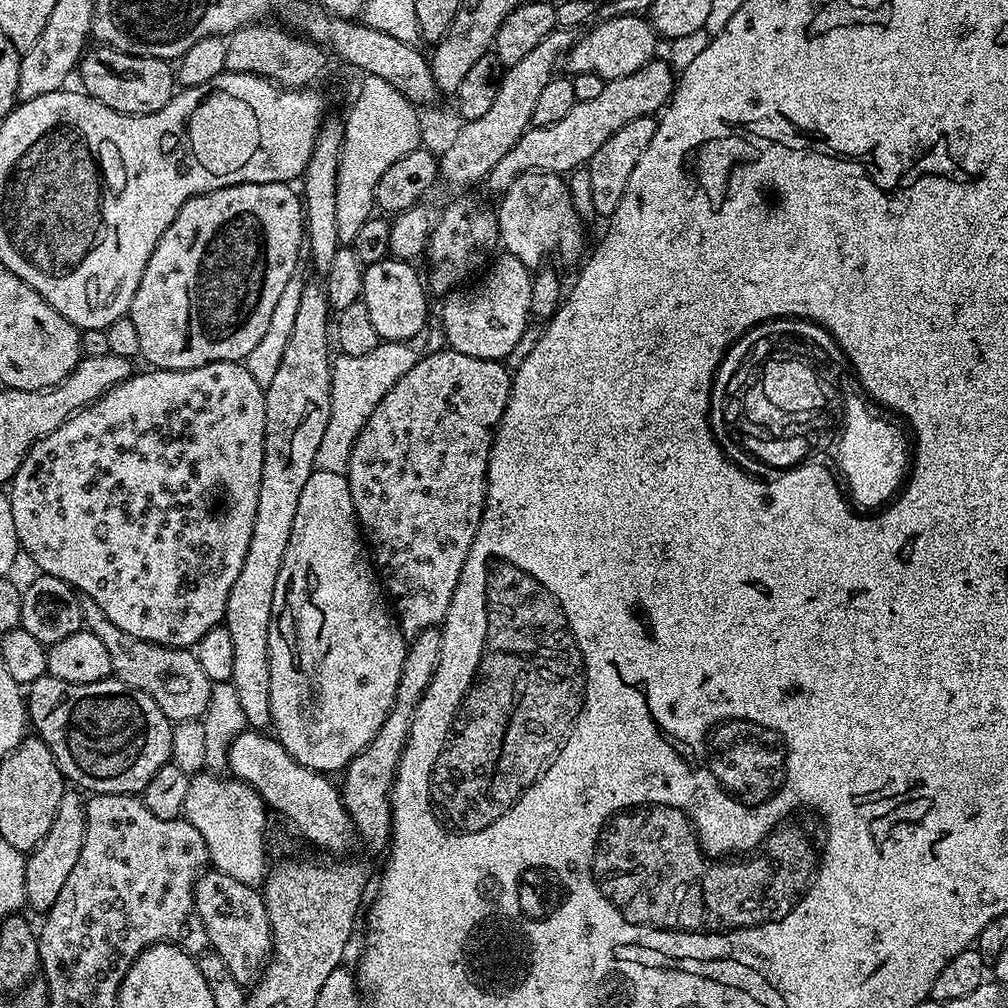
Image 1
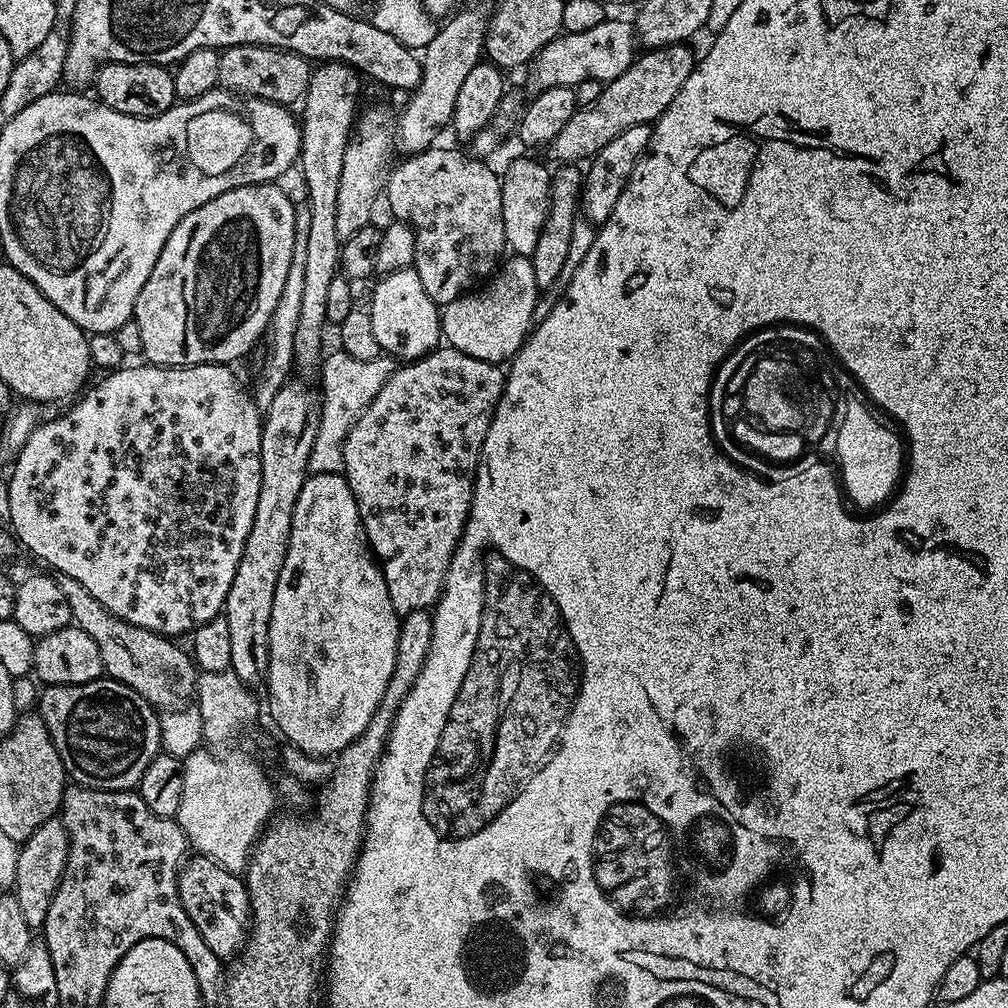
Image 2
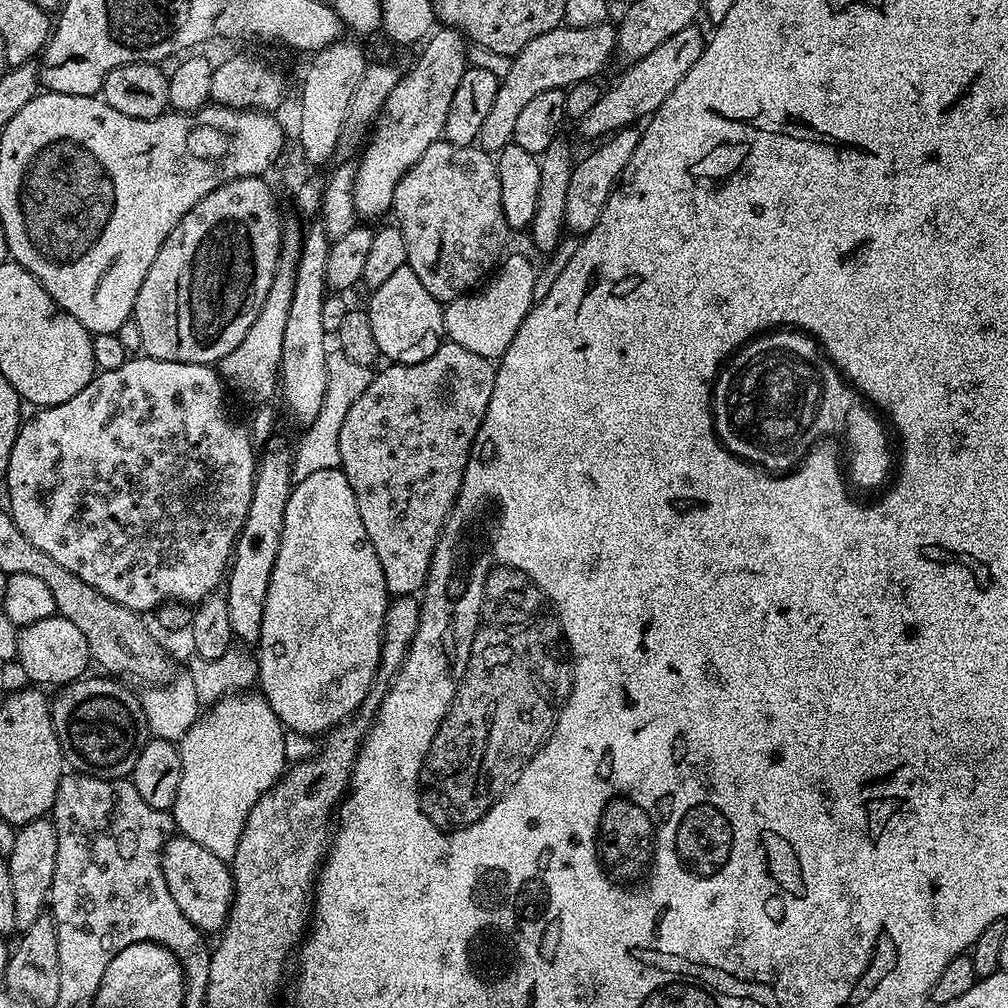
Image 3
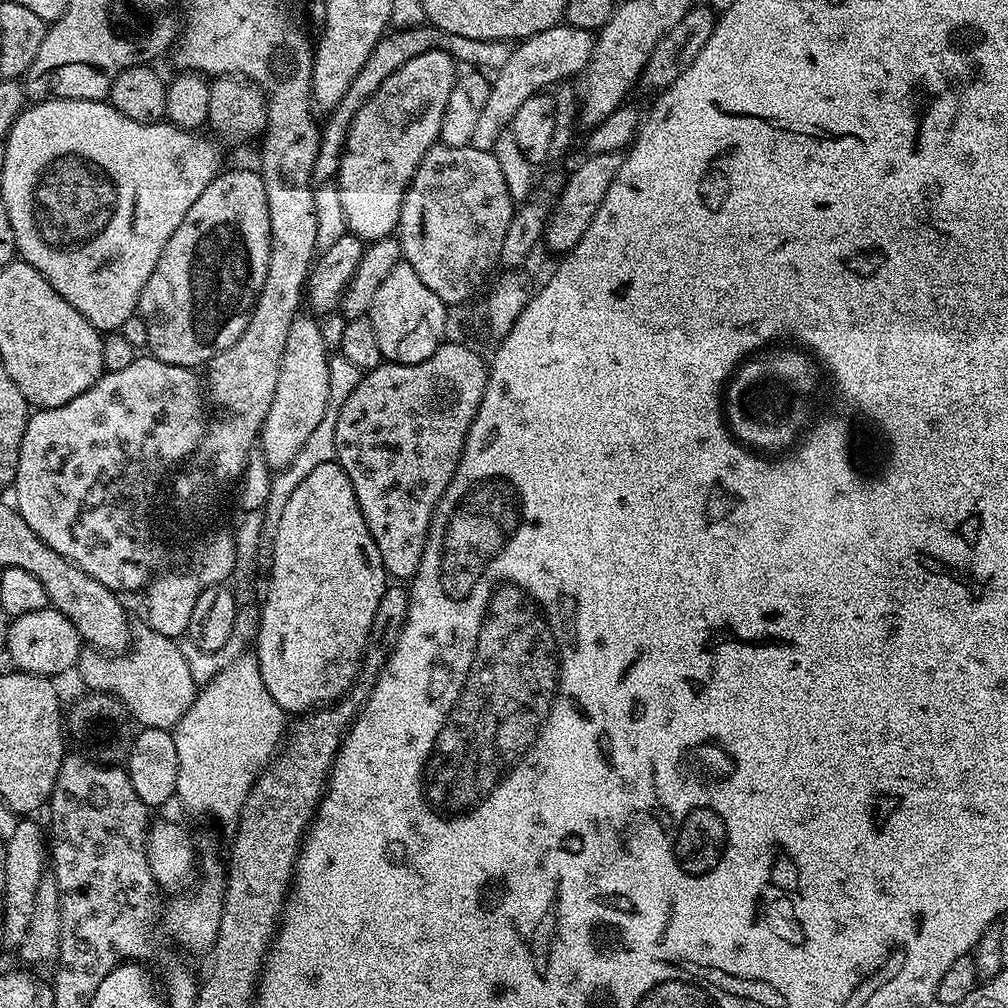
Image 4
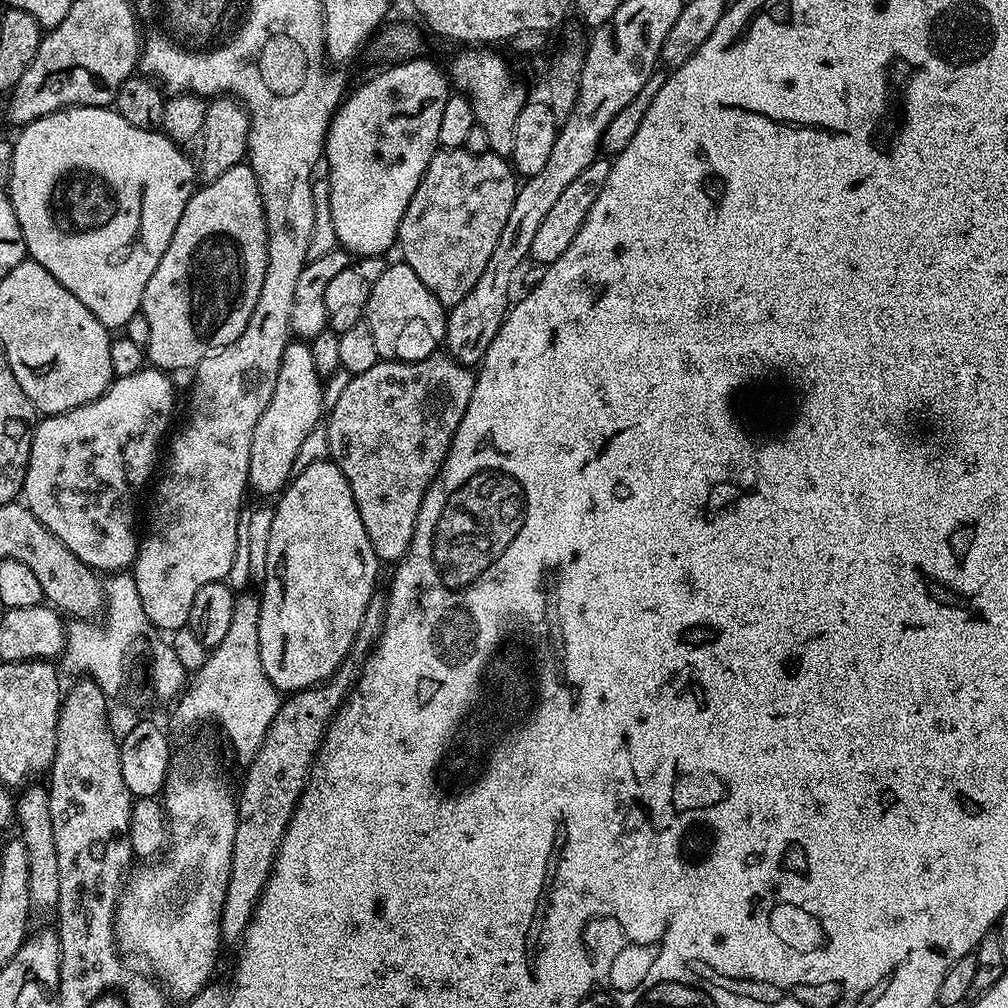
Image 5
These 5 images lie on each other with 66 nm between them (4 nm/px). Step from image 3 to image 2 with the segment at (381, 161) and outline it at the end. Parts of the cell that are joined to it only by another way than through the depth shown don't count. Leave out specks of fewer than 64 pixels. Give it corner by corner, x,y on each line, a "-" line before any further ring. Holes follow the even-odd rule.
462,8
437,27
434,38
422,50
422,78
418,86
411,89
409,96
412,97
405,102
400,117
397,115
394,120
394,144
399,151
401,148
401,153
422,152
433,147
435,140
432,139
440,128
447,129
452,123
454,102
462,81
485,55
484,31
488,27
488,16
480,8

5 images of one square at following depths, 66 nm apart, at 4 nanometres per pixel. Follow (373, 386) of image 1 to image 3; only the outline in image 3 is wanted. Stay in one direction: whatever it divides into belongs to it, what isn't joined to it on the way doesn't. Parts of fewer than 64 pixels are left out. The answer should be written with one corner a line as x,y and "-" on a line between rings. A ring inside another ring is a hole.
338,350
329,351
326,358
326,398
322,398
322,410
318,410
318,418
303,429
304,437
300,445
295,445
292,462
293,481
310,478
310,474
318,470
334,470
342,462
342,450
338,450
338,434
342,434
342,422
346,422
346,414
350,406
362,398
366,386
370,386
374,375
372,368
358,366
351,358
346,358

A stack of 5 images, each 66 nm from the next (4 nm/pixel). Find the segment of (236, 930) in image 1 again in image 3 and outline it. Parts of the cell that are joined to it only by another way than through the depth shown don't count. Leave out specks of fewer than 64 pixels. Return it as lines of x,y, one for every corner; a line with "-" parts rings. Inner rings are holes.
179,834
165,843
160,857
162,872
166,874
166,886
170,886
170,898
178,902
181,914
202,934
223,933
234,898
231,867
222,858
210,854
210,850
198,846
198,842

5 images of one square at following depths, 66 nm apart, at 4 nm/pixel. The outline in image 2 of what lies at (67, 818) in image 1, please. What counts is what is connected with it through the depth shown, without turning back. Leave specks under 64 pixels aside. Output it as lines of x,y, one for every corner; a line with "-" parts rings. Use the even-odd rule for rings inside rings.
60,818
42,822
42,826
38,826
38,830
34,830
34,834
30,834
30,838
26,838
20,844
14,895
18,898
18,906
23,910
26,922
30,922
33,930
43,929
44,919
50,910
50,902
66,870
67,857
68,831
63,819

